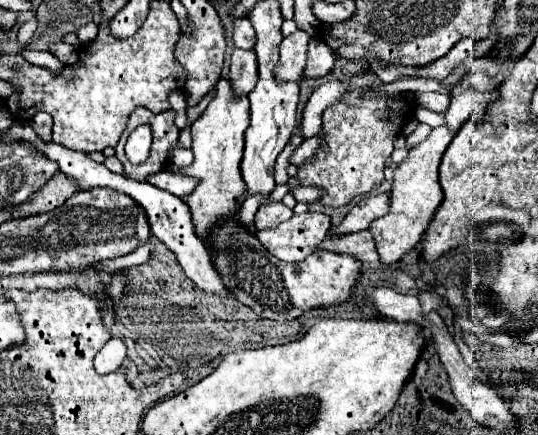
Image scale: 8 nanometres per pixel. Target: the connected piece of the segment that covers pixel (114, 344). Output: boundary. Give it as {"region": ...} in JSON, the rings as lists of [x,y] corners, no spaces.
{"region":[[[113,338],[97,354],[97,358],[95,358],[95,370],[99,374],[109,374],[109,372],[113,372],[113,370],[117,370],[121,366],[121,362],[125,360],[125,356],[127,356],[125,342],[119,340],[119,338]]]}

